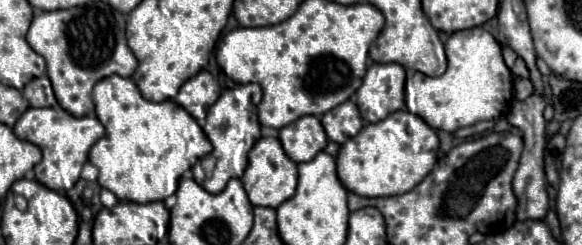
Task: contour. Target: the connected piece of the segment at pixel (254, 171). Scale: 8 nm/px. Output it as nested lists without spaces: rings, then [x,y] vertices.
[[[262,137],[248,155],[248,167],[242,177],[242,185],[248,193],[248,199],[256,207],[276,209],[280,203],[290,199],[298,185],[298,165],[286,157],[280,141],[276,137]]]

